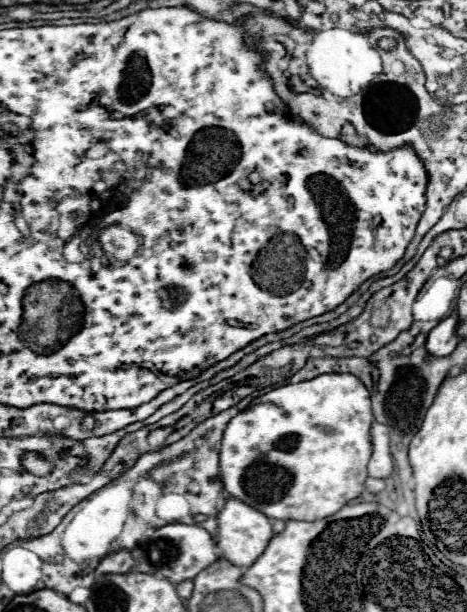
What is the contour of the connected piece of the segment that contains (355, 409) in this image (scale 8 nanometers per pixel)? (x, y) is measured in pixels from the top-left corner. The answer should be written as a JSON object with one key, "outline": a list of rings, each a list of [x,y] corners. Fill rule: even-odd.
{"outline":[[[321,374],[299,384],[279,386],[239,412],[225,428],[219,466],[225,492],[275,520],[323,520],[353,502],[367,480],[371,444],[371,400],[367,388],[351,374]]]}

